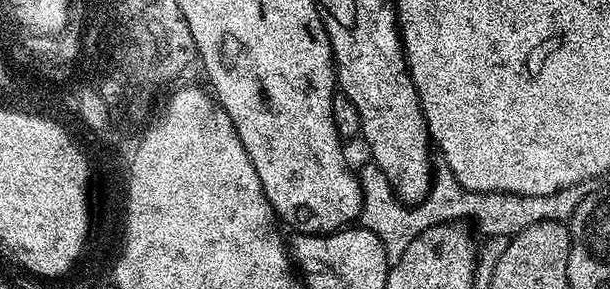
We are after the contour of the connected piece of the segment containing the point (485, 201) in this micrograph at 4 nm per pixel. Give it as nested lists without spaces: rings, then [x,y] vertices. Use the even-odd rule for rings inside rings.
[[[439,160],[433,166],[430,193],[417,205],[408,205],[405,201],[395,197],[394,189],[388,183],[386,176],[372,163],[366,163],[362,173],[360,169],[360,180],[362,182],[361,228],[372,231],[381,239],[386,248],[386,254],[391,259],[404,255],[408,243],[412,243],[416,235],[420,235],[433,225],[478,221],[477,232],[479,234],[482,232],[483,238],[494,236],[511,238],[515,233],[532,227],[532,223],[544,223],[545,221],[566,223],[569,222],[584,196],[583,190],[578,187],[561,189],[544,195],[473,193],[463,185],[459,185],[456,175],[450,170],[448,163],[443,160]]]

